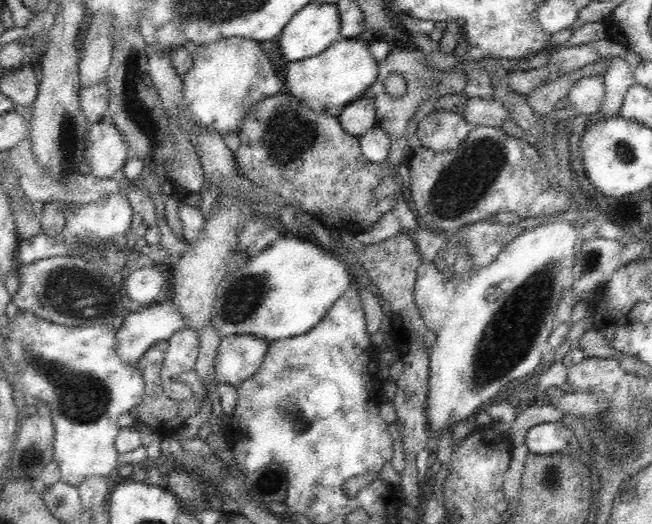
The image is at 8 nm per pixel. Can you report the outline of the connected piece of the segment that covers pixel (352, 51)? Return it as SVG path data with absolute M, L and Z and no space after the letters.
M340 37L335 44L318 56L288 64L286 68L285 91L296 97L304 106L316 111L336 106L344 108L360 98L376 80L378 62L368 51L368 45L356 38Z

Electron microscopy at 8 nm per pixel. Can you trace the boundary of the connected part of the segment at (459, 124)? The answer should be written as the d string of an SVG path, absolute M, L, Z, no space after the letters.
M435 108L417 124L416 136L424 148L436 152L451 151L464 142L474 127L459 112Z

